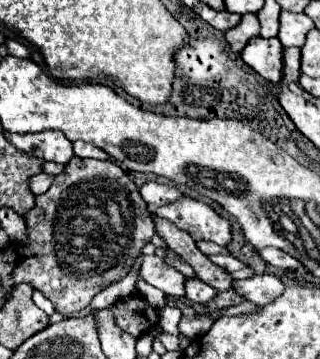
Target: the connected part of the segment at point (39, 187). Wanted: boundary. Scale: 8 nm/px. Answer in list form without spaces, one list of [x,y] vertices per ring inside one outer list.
[[[39,173],[39,175],[35,175],[33,179],[31,179],[31,189],[33,189],[33,193],[35,195],[41,195],[41,193],[45,193],[49,187],[51,187],[51,183],[53,183],[53,175],[47,175],[47,173]]]

